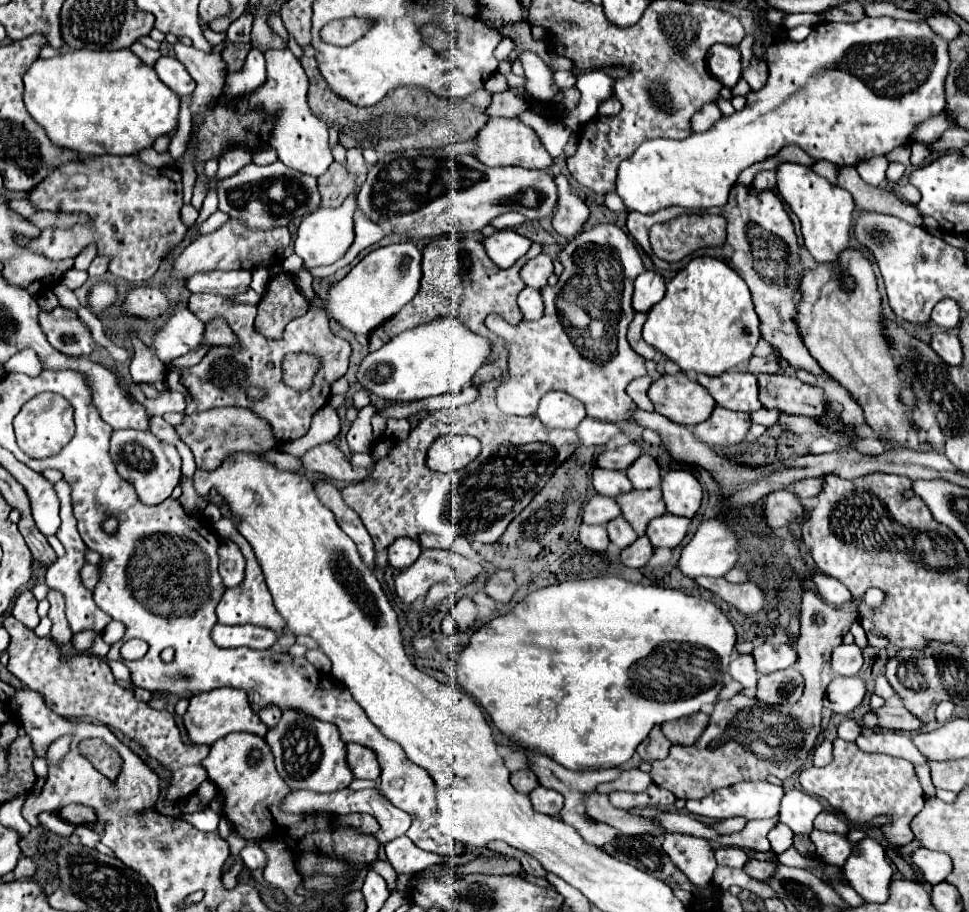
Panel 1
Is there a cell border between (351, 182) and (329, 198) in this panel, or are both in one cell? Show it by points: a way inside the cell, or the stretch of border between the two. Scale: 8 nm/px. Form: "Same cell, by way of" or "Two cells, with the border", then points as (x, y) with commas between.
Same cell, by way of (337, 190)

